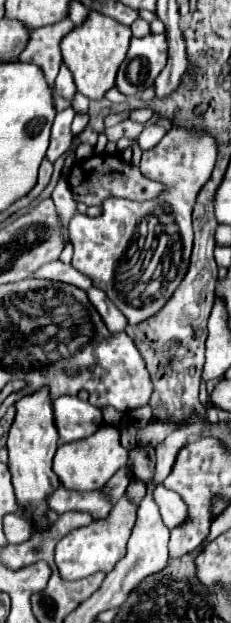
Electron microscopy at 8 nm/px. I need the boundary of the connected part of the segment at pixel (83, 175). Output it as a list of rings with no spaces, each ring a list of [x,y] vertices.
[[[92,156],[88,160],[76,162],[70,172],[70,188],[72,188],[76,202],[96,204],[96,206],[102,204],[110,196],[146,202],[146,200],[158,198],[166,190],[166,186],[162,182],[146,180],[138,168],[134,168],[130,162],[120,160],[120,156]]]

